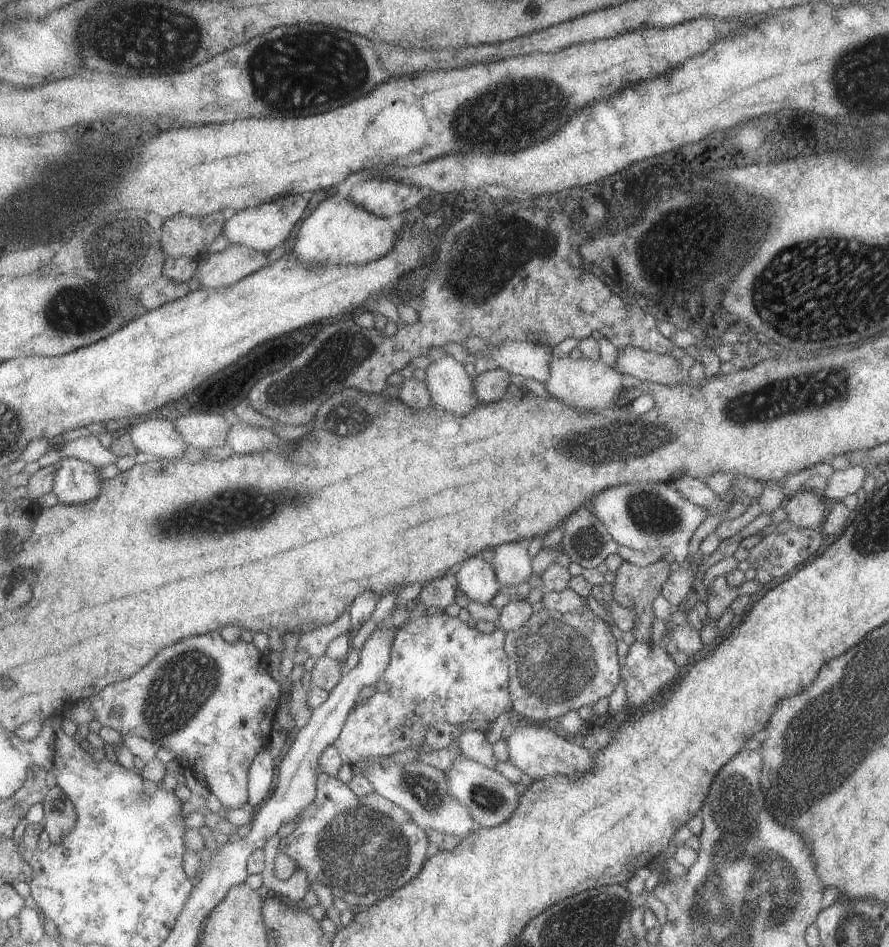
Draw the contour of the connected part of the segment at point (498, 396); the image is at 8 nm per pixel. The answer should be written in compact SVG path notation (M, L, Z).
M492 367L475 379L478 398L486 403L500 402L508 396L508 388L512 384L512 372Z

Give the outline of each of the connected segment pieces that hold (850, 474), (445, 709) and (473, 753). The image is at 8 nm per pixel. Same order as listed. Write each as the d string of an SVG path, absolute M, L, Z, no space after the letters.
M865 464L851 465L846 470L838 469L827 478L826 488L820 493L829 504L842 501L862 488L867 475Z
M446 612L440 614L434 614L430 616L421 616L414 620L410 624L402 627L399 630L398 636L396 637L394 648L393 648L393 660L388 668L388 672L384 674L384 678L378 682L375 686L378 692L374 694L370 699L367 700L366 704L358 706L346 724L342 736L335 742L335 745L341 750L342 756L346 763L349 765L356 765L363 758L372 758L372 760L378 760L384 758L384 756L394 757L398 752L404 752L407 749L420 749L426 748L426 733L433 727L437 722L448 722L450 724L464 724L465 722L496 722L500 716L504 716L506 712L515 710L513 692L510 690L511 686L511 660L509 652L507 651L507 636L508 633L504 628L498 625L496 631L492 633L483 633L478 628L470 628L470 624L466 621L460 620L459 617L450 616Z
M466 730L457 741L460 744L464 756L485 764L488 768L496 770L500 760L494 754L494 744L490 743L485 732L477 730Z

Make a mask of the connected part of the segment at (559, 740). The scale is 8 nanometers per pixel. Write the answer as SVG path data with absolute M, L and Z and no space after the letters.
M539 724L518 726L507 740L507 746L511 762L535 780L542 780L547 776L570 776L574 780L588 776L594 770L594 756L582 744Z

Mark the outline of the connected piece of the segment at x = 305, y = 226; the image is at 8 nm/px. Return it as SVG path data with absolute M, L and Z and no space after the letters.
M334 192L320 203L317 209L303 222L299 229L294 252L308 264L328 264L328 266L330 264L368 264L390 255L390 252L396 248L397 232L398 230L393 226L390 218L370 212L368 208L356 204L351 196L345 198Z

